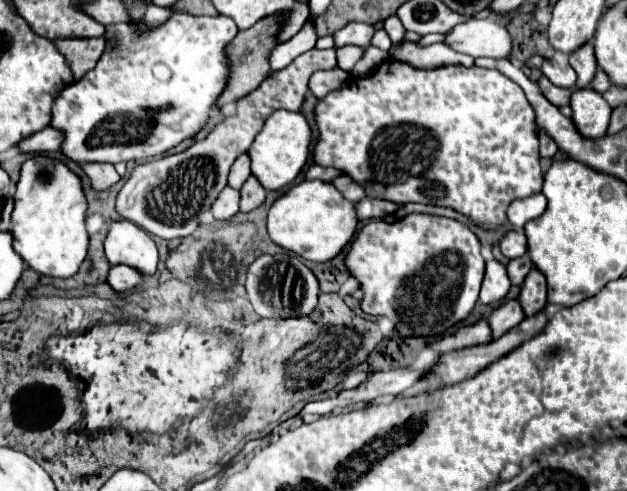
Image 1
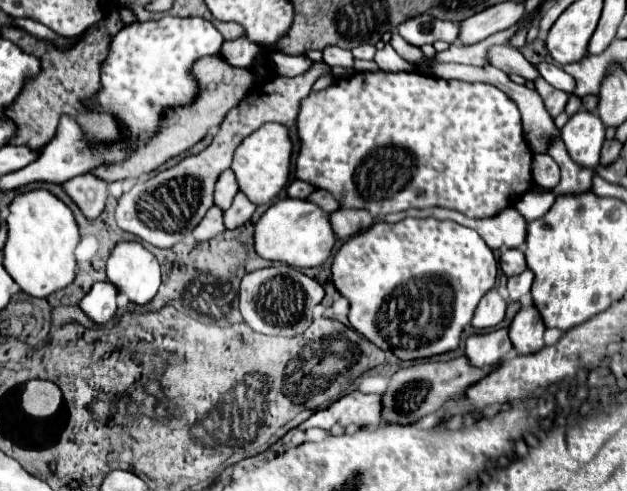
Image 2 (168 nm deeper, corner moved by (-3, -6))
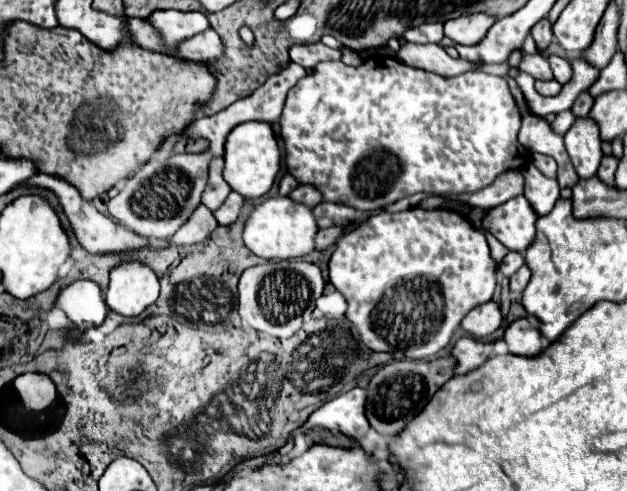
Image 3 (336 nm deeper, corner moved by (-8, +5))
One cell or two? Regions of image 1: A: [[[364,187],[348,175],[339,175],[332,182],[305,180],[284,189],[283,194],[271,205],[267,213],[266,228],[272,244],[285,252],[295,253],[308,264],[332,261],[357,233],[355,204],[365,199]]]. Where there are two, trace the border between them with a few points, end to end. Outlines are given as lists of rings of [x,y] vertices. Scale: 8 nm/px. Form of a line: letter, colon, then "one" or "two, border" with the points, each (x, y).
A: two, border (332, 182), (331, 184), (345, 199), (355, 203)

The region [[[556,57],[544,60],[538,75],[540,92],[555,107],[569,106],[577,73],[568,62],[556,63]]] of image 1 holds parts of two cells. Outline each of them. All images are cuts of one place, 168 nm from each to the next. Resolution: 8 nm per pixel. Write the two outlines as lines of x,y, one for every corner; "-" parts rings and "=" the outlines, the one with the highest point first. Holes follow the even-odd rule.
556,57
544,60
539,73
544,74
557,87
575,88
577,80
575,69
572,69
568,62
560,65
560,63
556,63
556,60
=
540,74
536,78
538,80
540,92
544,94
544,97
546,97
552,105
559,108
569,106
573,88
557,87
553,85
544,74

